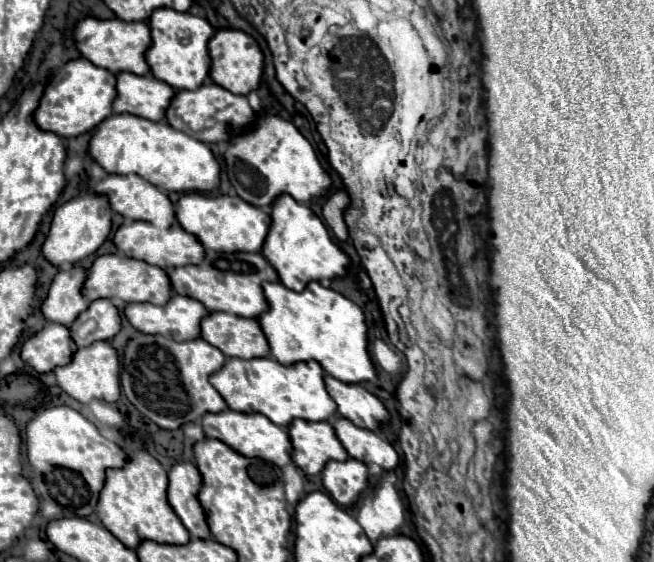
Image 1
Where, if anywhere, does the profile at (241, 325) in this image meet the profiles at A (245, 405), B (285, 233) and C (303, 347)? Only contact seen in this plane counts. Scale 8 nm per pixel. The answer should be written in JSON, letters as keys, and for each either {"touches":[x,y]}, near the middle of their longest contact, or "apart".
{"A":{"touches":[247,359]},"B":"apart","C":{"touches":[264,336]}}

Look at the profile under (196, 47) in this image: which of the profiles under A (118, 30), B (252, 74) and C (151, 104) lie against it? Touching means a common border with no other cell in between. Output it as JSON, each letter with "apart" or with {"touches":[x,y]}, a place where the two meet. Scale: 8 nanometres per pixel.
{"A":{"touches":[148,47]},"B":{"touches":[210,55]},"C":{"touches":[164,81]}}

